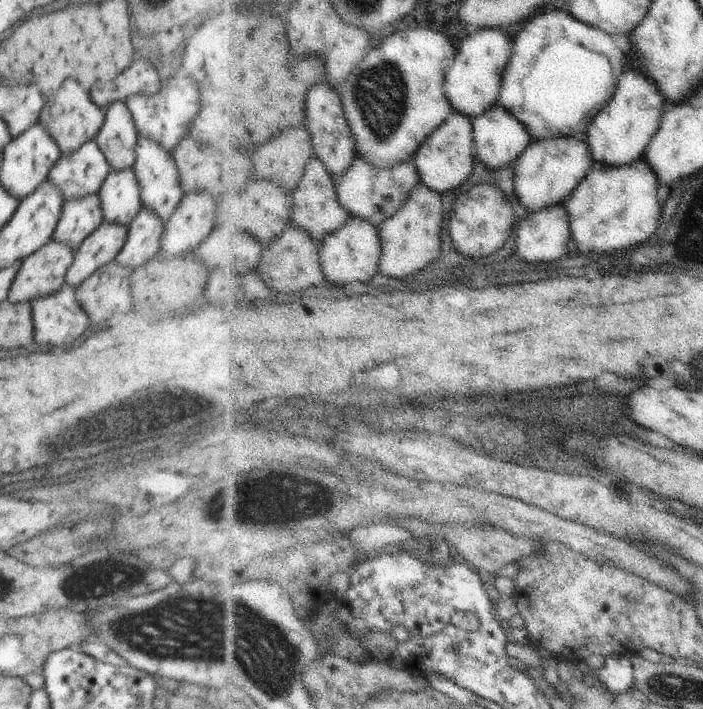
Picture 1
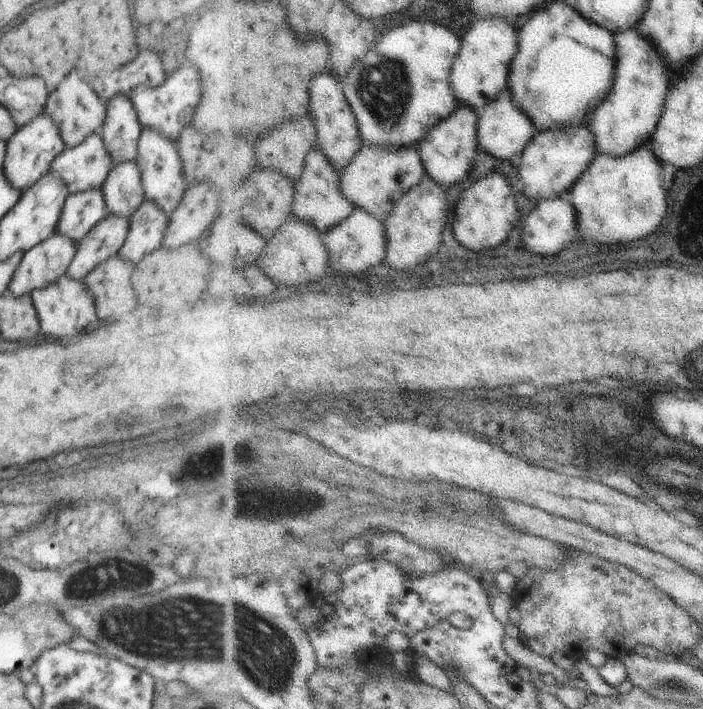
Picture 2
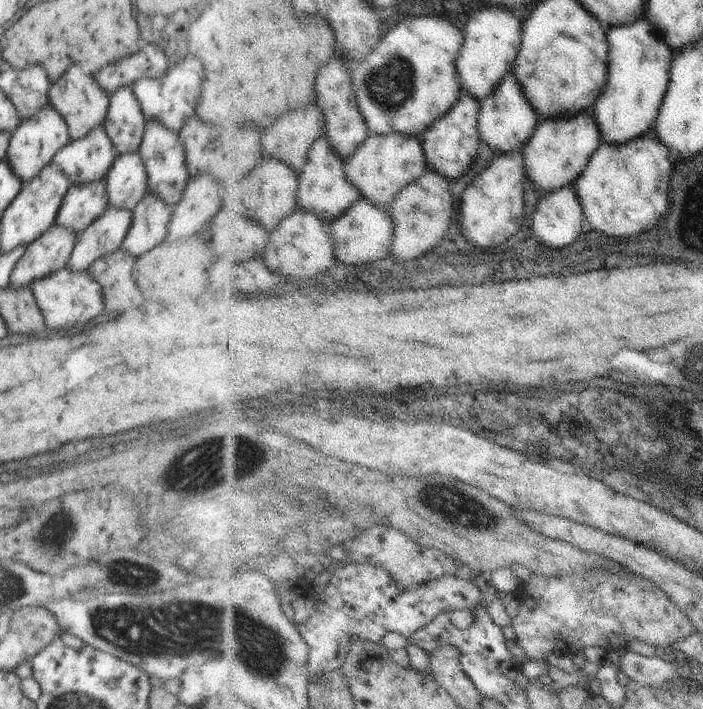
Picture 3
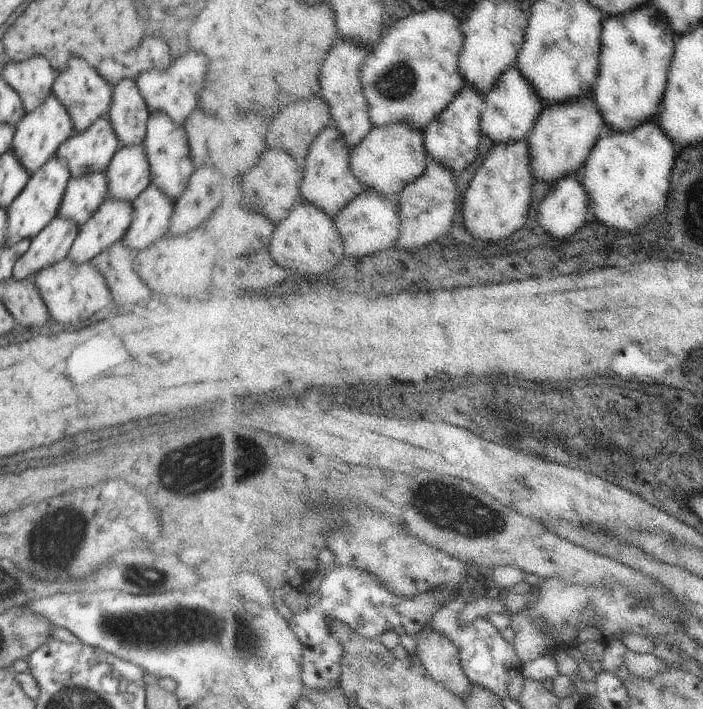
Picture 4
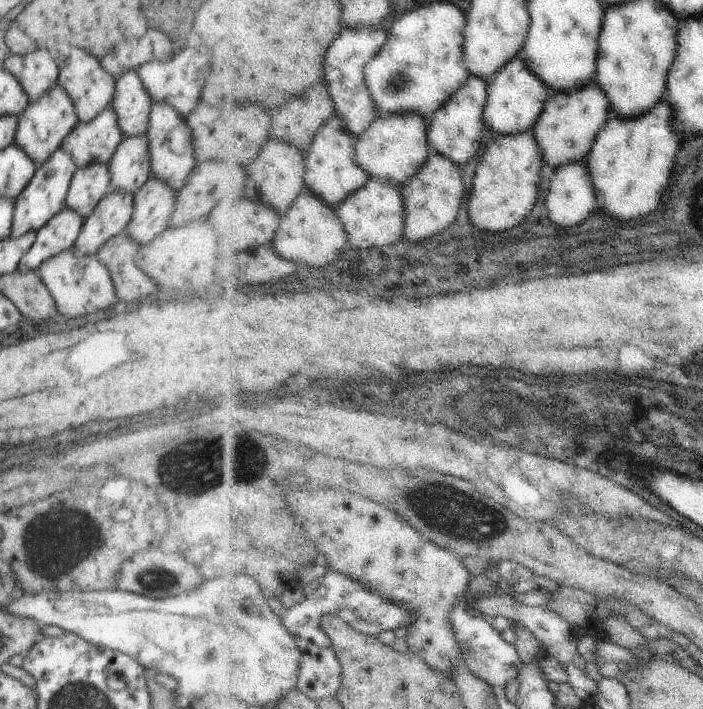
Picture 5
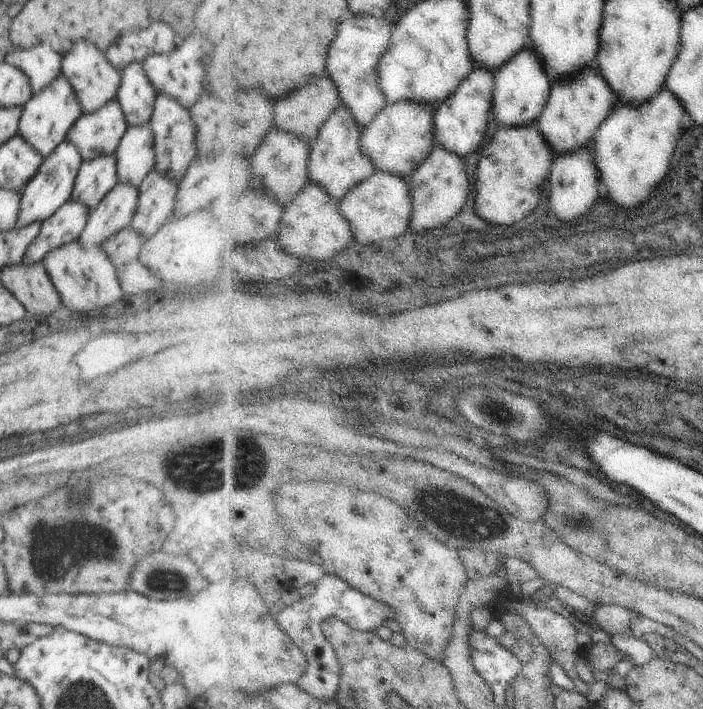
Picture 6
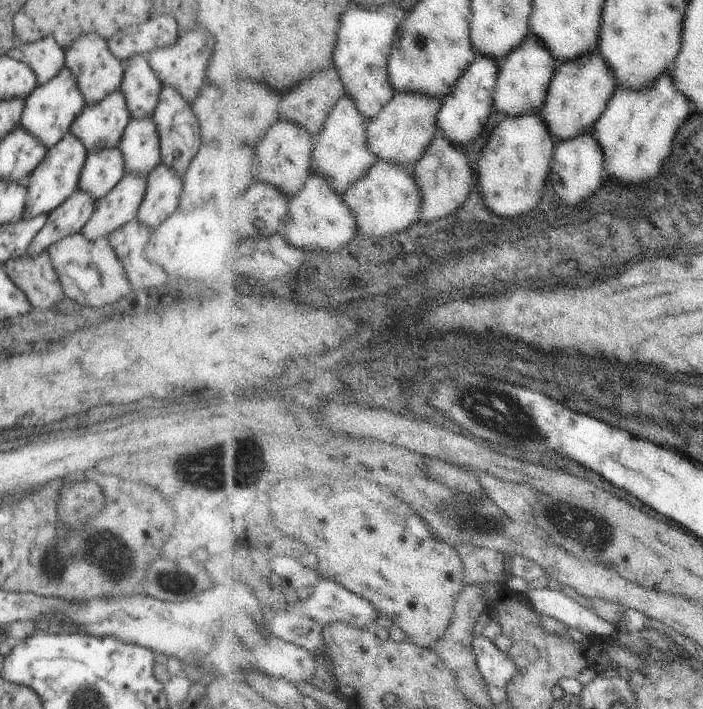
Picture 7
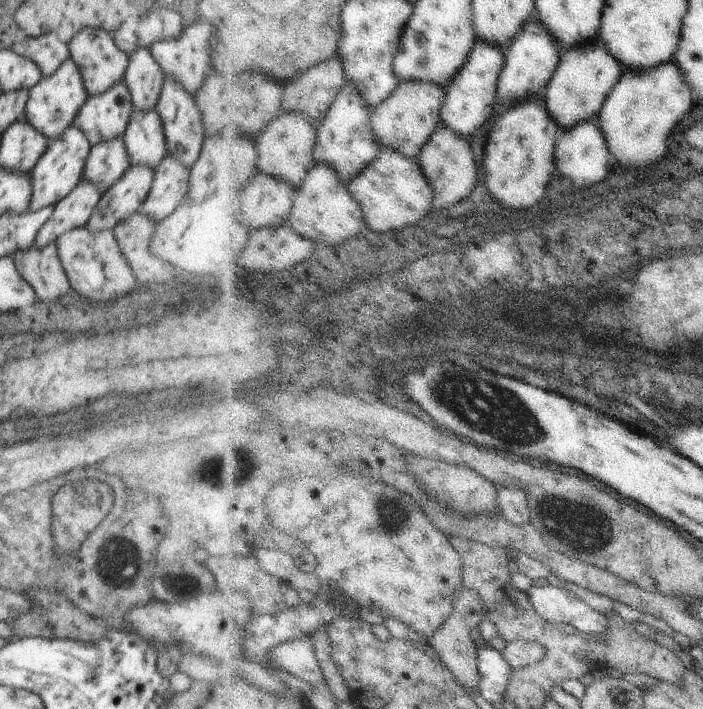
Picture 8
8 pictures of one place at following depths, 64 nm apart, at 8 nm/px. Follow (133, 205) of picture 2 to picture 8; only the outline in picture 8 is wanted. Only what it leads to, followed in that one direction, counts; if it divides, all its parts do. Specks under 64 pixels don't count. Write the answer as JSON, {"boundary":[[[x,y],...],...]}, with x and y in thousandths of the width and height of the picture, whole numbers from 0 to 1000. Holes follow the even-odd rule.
{"boundary":[[[220,152],[215,157],[191,155],[174,195],[186,234],[202,233],[220,238],[238,217],[232,178]]]}

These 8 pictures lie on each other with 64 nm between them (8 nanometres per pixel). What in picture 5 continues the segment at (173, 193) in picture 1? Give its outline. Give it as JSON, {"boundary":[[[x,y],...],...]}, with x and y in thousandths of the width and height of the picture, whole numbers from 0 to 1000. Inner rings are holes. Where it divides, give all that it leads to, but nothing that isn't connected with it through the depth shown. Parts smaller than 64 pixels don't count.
{"boundary":[[[218,144],[216,158],[208,190],[213,200],[215,244],[223,254],[233,257],[240,265],[245,265],[253,275],[256,265],[262,265],[267,245],[276,237],[276,197],[273,186],[267,183],[265,166],[259,166],[245,150],[236,144]]]}

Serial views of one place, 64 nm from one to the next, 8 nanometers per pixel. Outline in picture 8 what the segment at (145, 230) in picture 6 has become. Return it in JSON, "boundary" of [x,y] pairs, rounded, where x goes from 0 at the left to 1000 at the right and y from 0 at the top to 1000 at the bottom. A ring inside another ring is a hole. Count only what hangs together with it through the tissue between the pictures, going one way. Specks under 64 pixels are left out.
{"boundary":[[[236,217],[218,241],[219,254],[201,288],[199,299],[223,315],[263,283],[269,264],[269,238]]]}

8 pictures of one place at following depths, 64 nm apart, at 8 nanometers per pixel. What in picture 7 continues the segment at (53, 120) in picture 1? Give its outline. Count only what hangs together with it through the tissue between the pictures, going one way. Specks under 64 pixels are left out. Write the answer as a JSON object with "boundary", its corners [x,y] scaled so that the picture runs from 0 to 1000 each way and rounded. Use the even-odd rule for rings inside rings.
{"boundary":[[[137,48],[114,51],[111,59],[104,59],[102,65],[94,71],[94,76],[92,93],[108,107],[121,150],[129,151],[156,131],[168,127],[175,111],[178,89],[154,73],[154,65],[142,51],[137,51]]]}

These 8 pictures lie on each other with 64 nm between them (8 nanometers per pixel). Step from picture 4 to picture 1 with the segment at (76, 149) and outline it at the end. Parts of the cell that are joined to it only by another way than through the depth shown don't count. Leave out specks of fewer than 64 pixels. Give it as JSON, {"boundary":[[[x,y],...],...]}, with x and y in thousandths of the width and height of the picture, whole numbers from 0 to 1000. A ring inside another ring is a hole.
{"boundary":[[[125,199],[100,220],[87,219],[83,228],[73,237],[67,254],[84,268],[91,285],[94,285],[129,274],[137,275],[156,241],[158,234],[141,206],[135,199]]]}

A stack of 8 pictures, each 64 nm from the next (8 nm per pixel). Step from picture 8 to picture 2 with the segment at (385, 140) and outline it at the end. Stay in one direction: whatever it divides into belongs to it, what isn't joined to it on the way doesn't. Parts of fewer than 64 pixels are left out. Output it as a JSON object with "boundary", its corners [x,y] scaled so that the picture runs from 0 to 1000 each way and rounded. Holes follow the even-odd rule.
{"boundary":[[[516,207],[504,228],[486,243],[486,268],[508,293],[522,295],[529,305],[548,315],[560,302],[568,285],[607,247],[596,209],[580,207],[572,213],[543,207]]]}

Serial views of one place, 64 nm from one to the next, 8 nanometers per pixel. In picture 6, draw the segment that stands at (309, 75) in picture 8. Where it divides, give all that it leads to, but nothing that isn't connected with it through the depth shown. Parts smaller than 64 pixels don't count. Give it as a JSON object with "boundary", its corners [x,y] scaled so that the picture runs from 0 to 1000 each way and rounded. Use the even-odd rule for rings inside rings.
{"boundary":[[[469,104],[455,109],[447,118],[424,126],[415,135],[401,140],[393,150],[390,182],[411,186],[445,206],[451,200],[461,176],[488,150],[482,124]]]}

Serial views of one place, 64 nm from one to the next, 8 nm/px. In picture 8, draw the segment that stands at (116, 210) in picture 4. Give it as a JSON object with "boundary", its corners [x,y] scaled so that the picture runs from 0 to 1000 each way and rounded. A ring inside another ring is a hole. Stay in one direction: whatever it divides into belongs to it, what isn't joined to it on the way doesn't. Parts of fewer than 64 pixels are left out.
{"boundary":[[[188,233],[139,283],[137,299],[122,319],[128,327],[141,329],[162,322],[168,315],[199,299],[219,254],[219,238]]]}

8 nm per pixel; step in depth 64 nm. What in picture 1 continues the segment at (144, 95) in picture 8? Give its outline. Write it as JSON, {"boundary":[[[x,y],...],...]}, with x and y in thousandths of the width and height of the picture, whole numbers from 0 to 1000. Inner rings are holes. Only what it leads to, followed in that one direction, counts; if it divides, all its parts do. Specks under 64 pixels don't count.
{"boundary":[[[165,142],[155,147],[148,159],[148,172],[134,199],[151,221],[158,241],[188,238],[198,189],[183,152],[176,144]]]}

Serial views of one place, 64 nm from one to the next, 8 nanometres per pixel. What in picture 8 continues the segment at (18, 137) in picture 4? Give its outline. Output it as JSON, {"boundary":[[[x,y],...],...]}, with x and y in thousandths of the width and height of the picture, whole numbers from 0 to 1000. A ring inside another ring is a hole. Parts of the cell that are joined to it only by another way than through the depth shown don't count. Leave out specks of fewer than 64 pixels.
{"boundary":[[[97,80],[77,104],[60,109],[57,116],[41,127],[33,169],[50,181],[51,186],[61,189],[73,203],[84,196],[97,179],[102,178],[107,164],[124,142],[124,137],[112,96]]]}

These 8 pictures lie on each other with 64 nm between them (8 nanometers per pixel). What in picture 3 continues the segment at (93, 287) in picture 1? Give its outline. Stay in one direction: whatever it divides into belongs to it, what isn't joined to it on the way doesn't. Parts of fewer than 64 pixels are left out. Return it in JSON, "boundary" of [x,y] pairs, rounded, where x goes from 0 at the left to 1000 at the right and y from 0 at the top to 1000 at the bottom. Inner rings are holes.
{"boundary":[[[171,350],[165,358],[152,358],[125,378],[128,389],[144,403],[151,440],[176,440],[176,434],[202,426],[202,415],[188,392],[191,367]]]}

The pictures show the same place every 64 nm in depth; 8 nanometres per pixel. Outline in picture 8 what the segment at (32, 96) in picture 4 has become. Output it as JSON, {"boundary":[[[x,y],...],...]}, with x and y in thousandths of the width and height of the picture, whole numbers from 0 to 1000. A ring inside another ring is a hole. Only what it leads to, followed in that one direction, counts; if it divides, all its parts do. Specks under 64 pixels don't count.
{"boundary":[[[68,47],[51,54],[27,51],[16,65],[23,76],[46,83],[55,93],[58,106],[70,109],[100,79],[97,62],[90,61],[80,47]]]}

